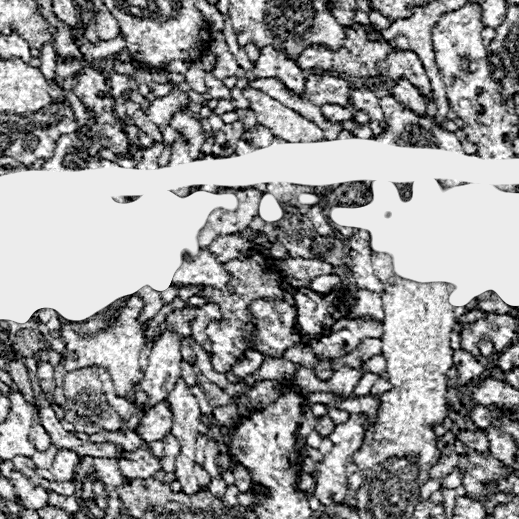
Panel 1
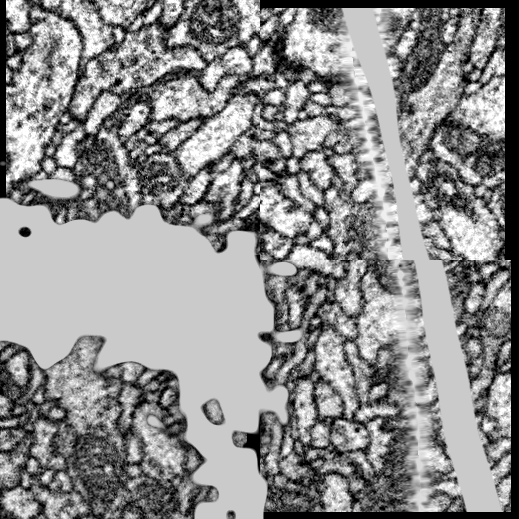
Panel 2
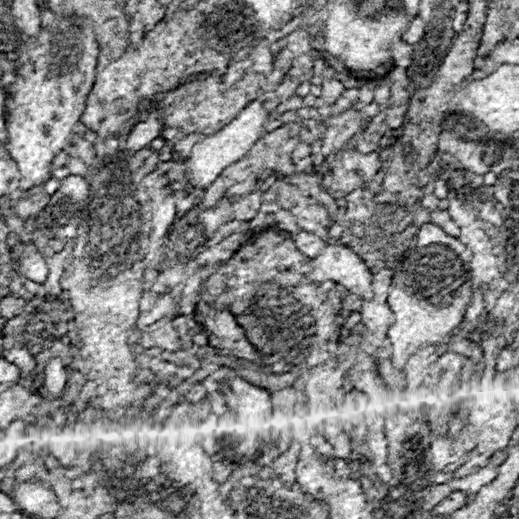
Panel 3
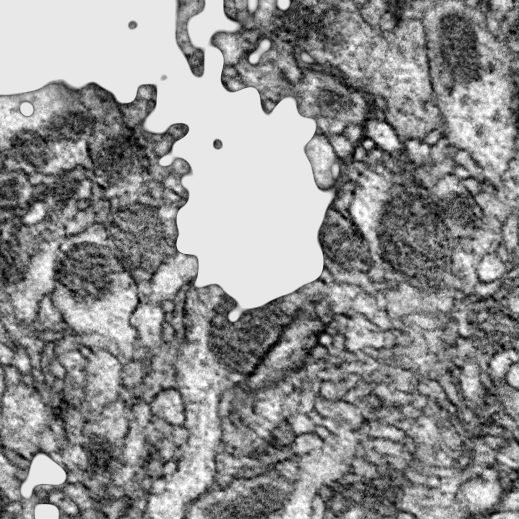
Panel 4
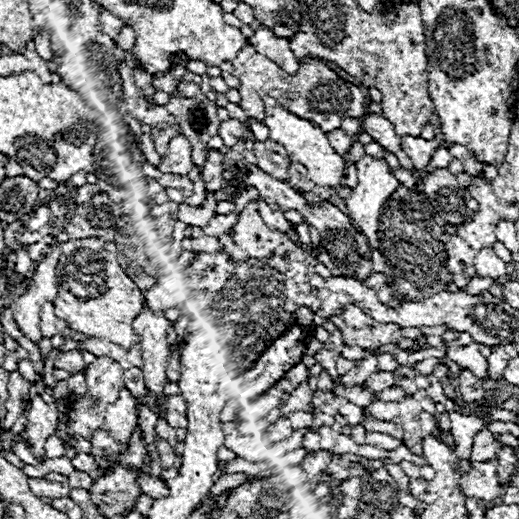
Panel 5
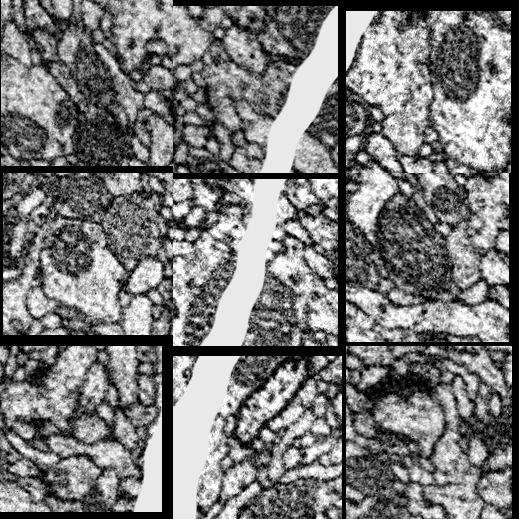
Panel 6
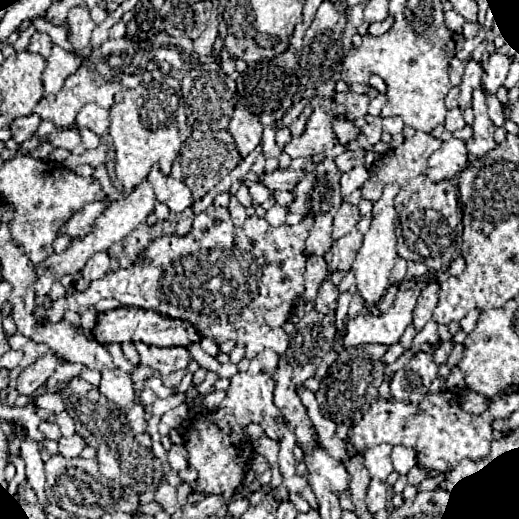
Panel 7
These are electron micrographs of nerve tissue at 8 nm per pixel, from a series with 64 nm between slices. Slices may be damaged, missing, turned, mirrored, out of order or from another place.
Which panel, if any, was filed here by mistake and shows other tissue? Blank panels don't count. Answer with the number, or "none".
none

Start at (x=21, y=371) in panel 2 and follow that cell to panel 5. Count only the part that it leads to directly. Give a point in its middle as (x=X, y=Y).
(x=471, y=390)

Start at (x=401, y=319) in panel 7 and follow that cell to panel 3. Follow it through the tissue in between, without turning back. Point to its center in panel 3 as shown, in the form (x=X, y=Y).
(x=162, y=203)

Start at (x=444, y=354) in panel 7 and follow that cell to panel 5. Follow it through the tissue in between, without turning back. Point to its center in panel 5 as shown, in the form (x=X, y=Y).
(x=441, y=159)

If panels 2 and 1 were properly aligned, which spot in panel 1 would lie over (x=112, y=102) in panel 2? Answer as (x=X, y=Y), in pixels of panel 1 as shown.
(x=398, y=94)

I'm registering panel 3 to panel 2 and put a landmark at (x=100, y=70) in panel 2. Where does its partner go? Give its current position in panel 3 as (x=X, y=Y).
(x=116, y=78)

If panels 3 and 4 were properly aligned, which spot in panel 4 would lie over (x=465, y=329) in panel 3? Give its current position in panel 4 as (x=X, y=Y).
(x=60, y=329)

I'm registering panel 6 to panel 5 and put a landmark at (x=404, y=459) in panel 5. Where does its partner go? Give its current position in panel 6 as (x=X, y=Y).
(x=416, y=469)

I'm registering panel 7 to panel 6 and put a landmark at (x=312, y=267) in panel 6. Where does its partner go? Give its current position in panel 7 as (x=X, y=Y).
(x=288, y=303)

